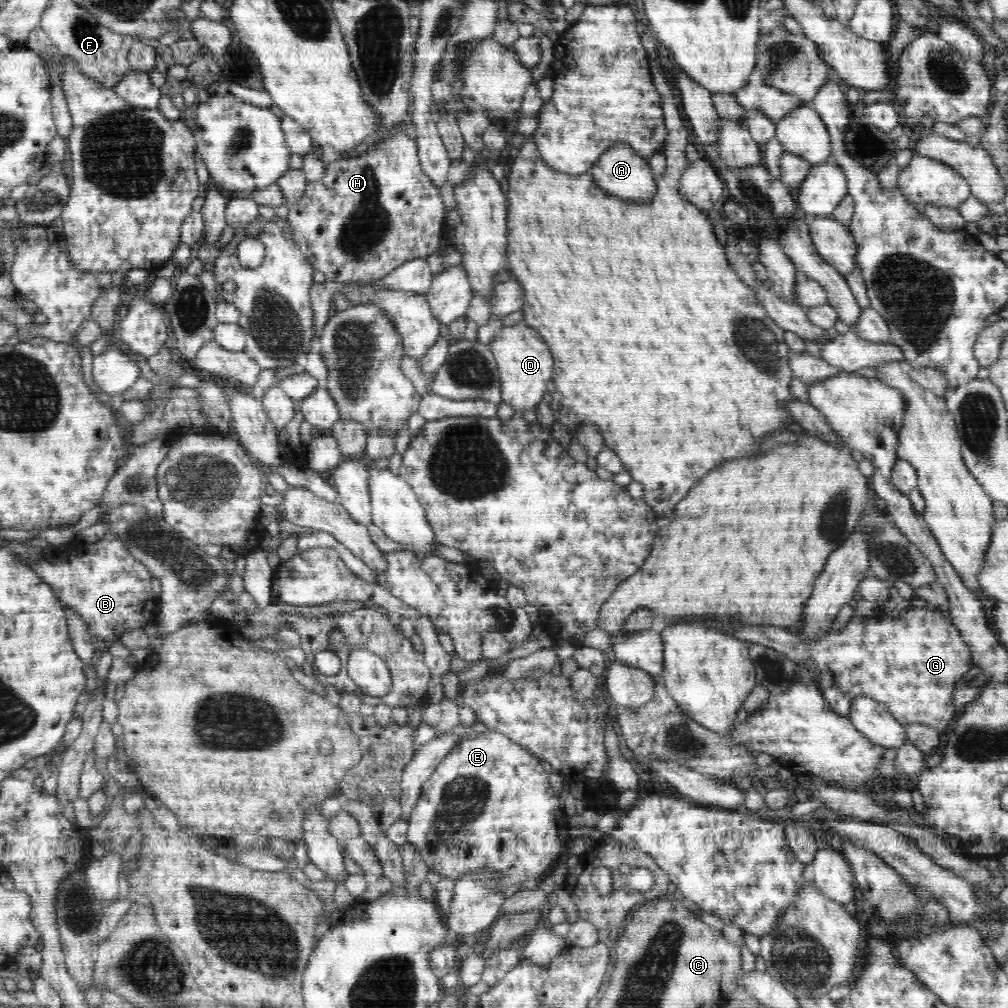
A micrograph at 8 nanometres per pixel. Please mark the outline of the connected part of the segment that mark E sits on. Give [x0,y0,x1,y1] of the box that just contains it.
[407,729,572,891]

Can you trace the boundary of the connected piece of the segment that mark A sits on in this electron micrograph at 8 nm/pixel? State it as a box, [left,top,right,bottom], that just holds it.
[589,143,656,203]

